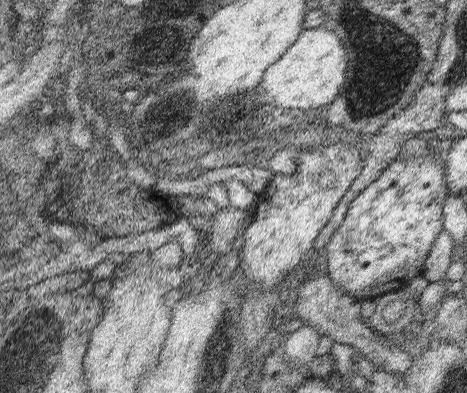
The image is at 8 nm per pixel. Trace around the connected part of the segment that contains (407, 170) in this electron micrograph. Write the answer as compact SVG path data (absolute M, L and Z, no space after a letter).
M437 144L432 155L403 158L395 161L385 173L369 186L353 203L347 219L337 230L331 240L326 255L326 263L333 279L343 290L348 290L356 300L378 298L390 291L408 286L412 278L416 280L424 272L424 260L434 241L438 238L444 224L442 222L442 206L446 200L445 158L442 158L445 144Z

